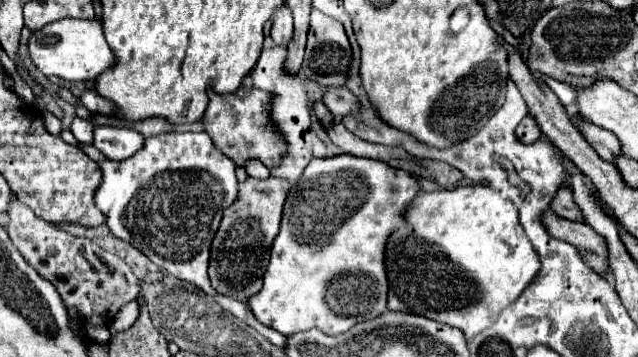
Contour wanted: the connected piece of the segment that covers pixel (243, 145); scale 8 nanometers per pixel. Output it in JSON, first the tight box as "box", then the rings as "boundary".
{"box":[202,87,288,171],"boundary":[[[208,87],[210,103],[204,111],[202,125],[206,133],[210,133],[214,145],[218,149],[228,151],[232,161],[238,167],[244,167],[248,161],[258,159],[262,161],[270,171],[278,167],[278,163],[284,161],[284,155],[288,151],[288,143],[282,139],[282,131],[272,121],[272,95],[268,91],[256,89],[256,87],[240,87],[232,93],[232,99],[226,101],[226,95],[218,95],[212,87]]]}

